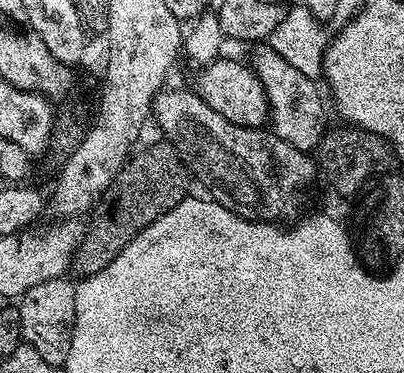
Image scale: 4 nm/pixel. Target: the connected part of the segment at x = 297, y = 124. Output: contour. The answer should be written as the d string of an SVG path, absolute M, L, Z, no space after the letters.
M270 46L256 48L259 49L255 52L253 71L259 77L261 86L267 95L269 124L274 135L297 150L308 154L314 153L325 135L323 100L319 97L318 90L315 89L316 81L306 77L301 70L291 65L287 57L277 49Z

